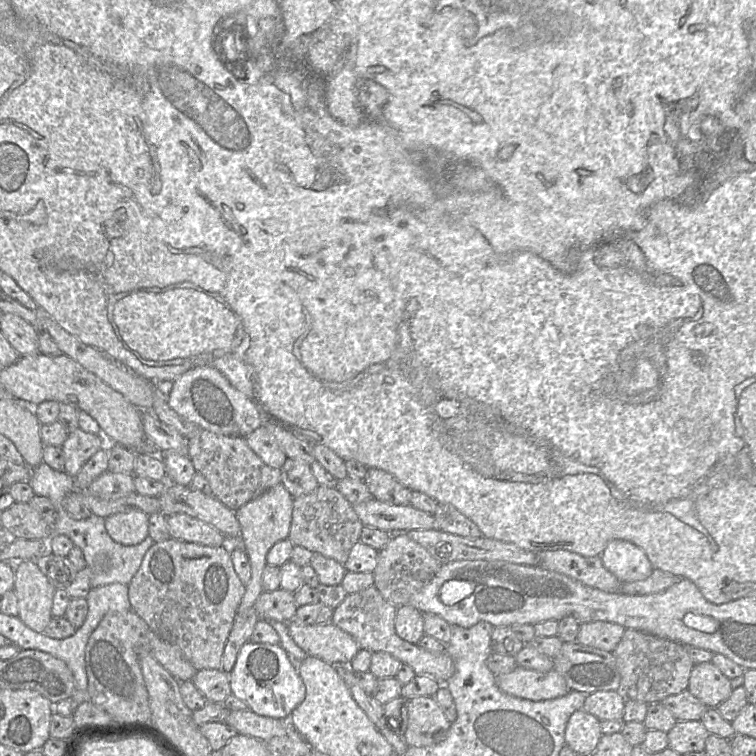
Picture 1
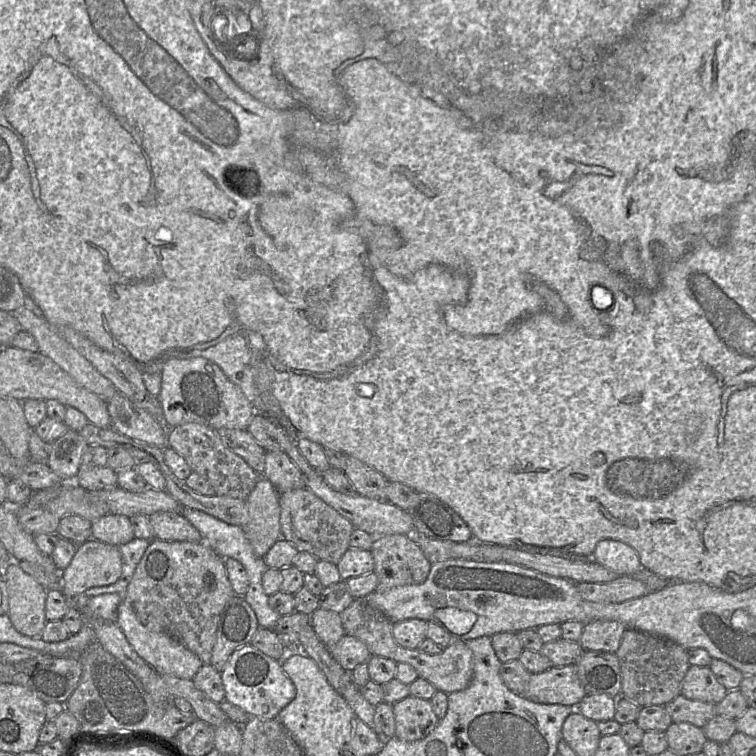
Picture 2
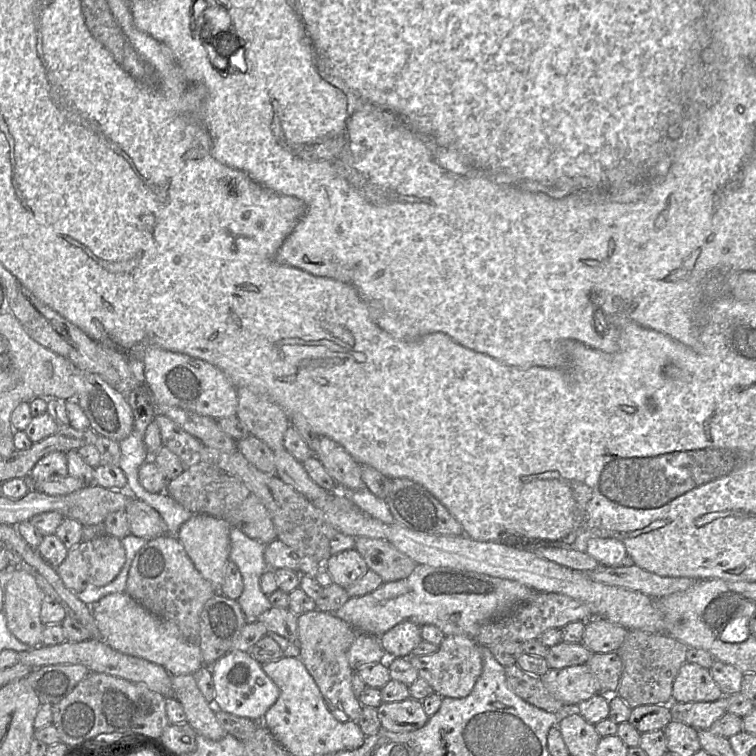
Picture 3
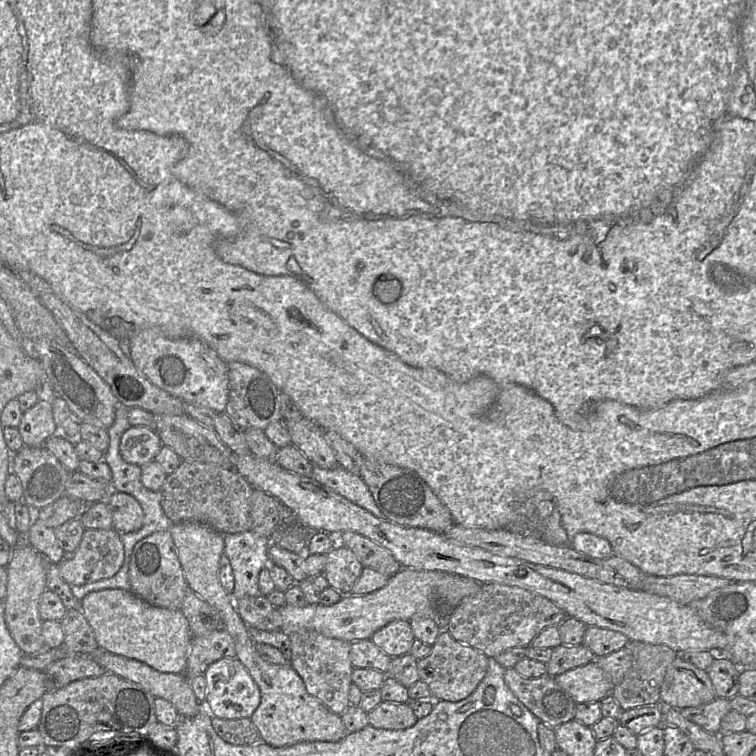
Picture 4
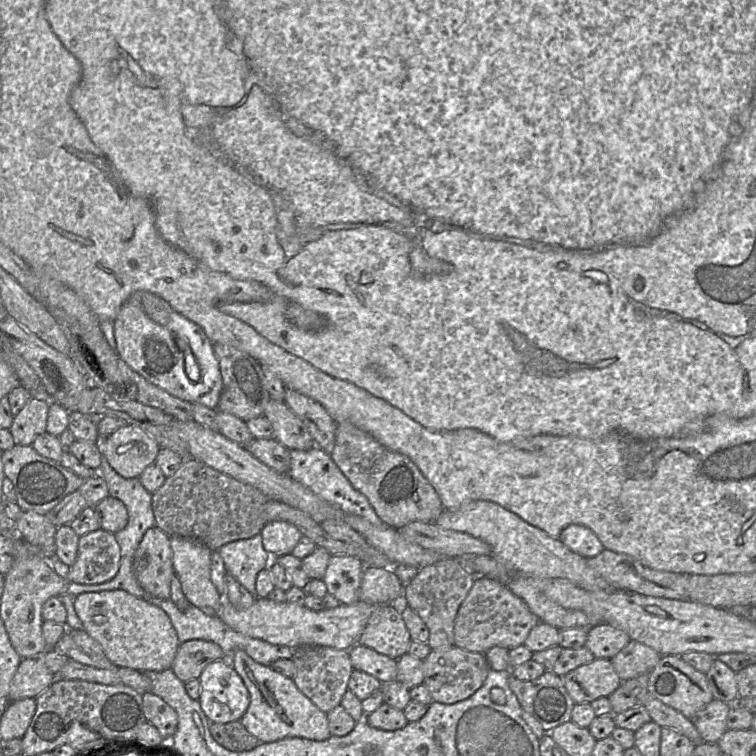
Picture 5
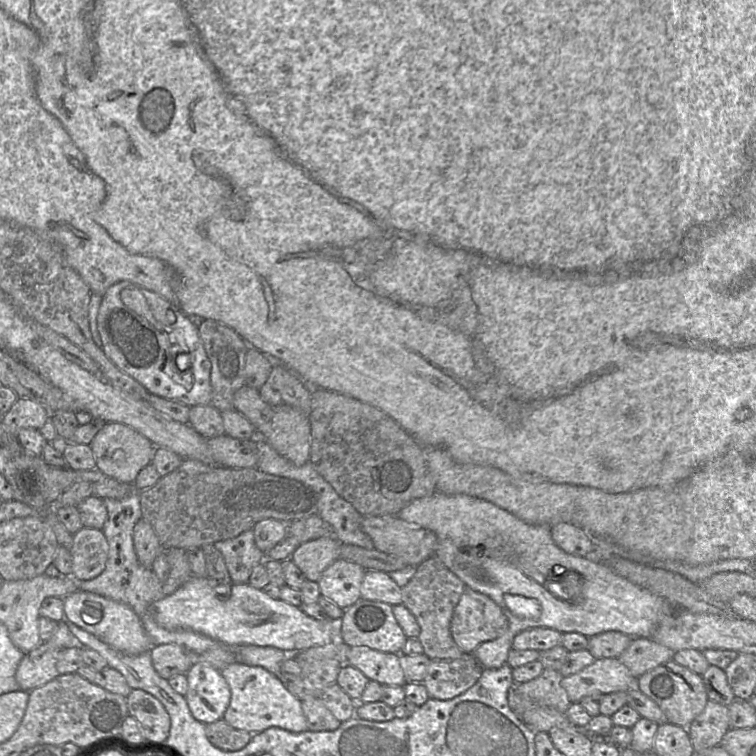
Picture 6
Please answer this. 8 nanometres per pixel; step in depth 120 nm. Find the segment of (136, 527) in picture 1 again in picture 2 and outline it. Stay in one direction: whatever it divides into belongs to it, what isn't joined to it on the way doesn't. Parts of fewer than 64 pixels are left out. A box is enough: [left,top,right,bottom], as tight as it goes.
[92,514,135,546]

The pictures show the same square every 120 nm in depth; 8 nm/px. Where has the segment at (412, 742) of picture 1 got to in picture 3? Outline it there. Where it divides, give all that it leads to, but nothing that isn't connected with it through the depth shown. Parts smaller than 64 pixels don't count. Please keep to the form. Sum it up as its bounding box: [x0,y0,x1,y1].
[377,697,429,733]

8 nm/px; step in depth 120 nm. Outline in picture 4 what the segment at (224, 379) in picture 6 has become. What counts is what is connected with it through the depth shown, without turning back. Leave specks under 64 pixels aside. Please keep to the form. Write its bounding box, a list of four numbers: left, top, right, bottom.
[225,362,282,430]

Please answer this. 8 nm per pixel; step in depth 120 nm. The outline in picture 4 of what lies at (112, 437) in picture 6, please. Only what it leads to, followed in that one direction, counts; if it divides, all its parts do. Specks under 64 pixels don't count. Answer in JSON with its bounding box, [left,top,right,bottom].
[119,426,162,467]

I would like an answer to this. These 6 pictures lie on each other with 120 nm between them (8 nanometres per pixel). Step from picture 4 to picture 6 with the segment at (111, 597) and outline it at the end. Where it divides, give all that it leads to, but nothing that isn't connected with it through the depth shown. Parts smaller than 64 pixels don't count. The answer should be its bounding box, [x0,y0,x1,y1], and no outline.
[63,590,157,655]

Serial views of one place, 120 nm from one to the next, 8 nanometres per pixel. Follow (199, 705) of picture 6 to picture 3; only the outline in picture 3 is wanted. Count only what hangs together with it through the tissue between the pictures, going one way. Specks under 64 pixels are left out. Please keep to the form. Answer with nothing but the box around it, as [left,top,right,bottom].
[210,651,280,723]

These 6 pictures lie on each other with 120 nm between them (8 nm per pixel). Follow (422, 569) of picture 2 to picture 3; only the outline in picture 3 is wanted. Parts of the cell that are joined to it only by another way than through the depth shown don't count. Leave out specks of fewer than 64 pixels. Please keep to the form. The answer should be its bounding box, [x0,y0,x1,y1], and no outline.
[354,538,418,583]

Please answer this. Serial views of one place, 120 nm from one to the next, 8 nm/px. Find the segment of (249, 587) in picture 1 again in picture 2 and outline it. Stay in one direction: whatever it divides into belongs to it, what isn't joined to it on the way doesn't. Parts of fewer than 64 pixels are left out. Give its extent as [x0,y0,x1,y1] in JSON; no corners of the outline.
[240,477,280,558]

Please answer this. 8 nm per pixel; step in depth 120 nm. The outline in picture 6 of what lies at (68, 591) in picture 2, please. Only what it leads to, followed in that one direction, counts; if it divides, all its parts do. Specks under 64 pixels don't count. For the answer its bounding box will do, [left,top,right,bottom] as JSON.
[72,528,109,581]

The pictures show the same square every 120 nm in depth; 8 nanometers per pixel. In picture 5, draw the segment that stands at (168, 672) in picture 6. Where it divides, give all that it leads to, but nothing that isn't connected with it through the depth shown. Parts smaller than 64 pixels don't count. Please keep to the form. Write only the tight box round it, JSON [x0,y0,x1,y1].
[171,640,225,683]

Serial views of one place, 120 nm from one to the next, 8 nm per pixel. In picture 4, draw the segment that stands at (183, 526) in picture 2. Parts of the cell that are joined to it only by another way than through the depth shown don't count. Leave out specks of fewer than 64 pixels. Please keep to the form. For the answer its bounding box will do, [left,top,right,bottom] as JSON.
[106,491,144,534]

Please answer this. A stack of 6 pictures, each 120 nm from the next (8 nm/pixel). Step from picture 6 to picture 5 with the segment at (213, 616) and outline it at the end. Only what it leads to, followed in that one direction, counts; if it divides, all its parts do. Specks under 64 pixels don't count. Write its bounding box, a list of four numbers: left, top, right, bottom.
[215,597,376,650]

